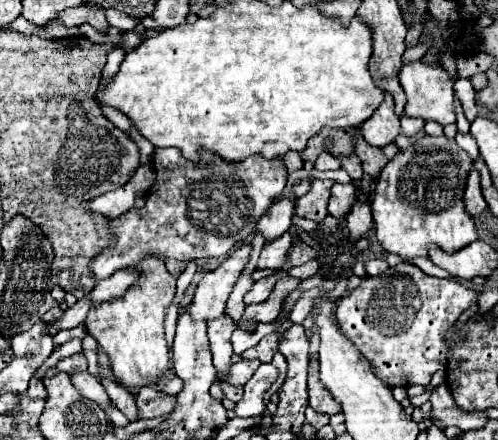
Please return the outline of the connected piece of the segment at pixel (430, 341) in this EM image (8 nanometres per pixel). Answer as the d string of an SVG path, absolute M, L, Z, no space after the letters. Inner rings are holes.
M397 264L379 276L365 276L361 284L341 296L337 300L337 322L339 328L347 338L355 342L355 346L369 358L375 374L381 378L383 384L407 388L411 384L429 386L431 376L437 370L445 370L447 366L448 346L445 334L455 320L473 304L477 304L479 292L457 282L457 280L443 280L435 276L427 276L413 264Z

